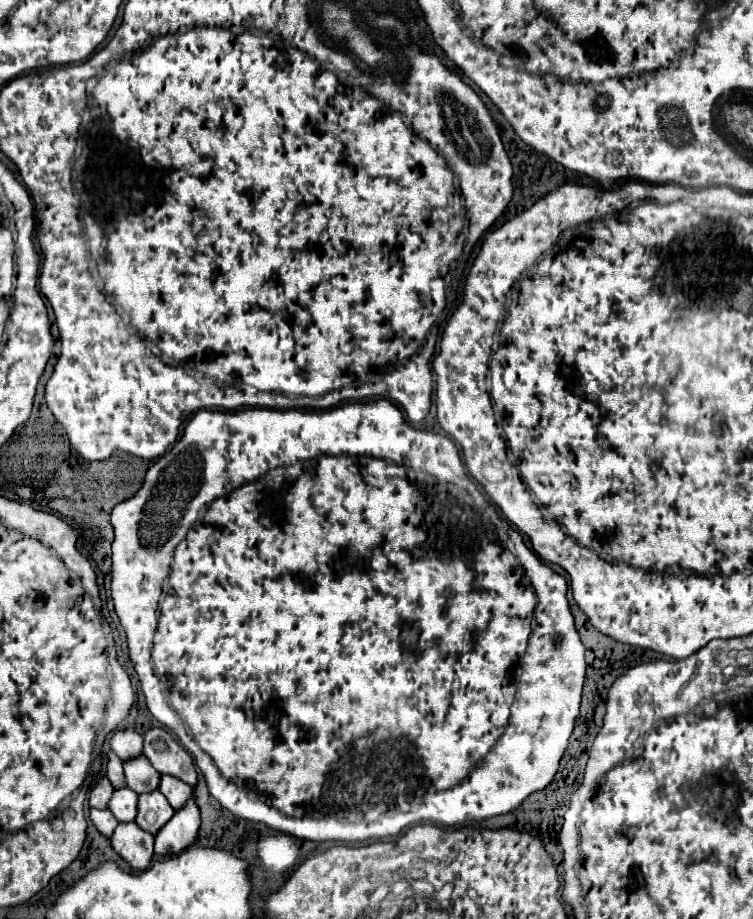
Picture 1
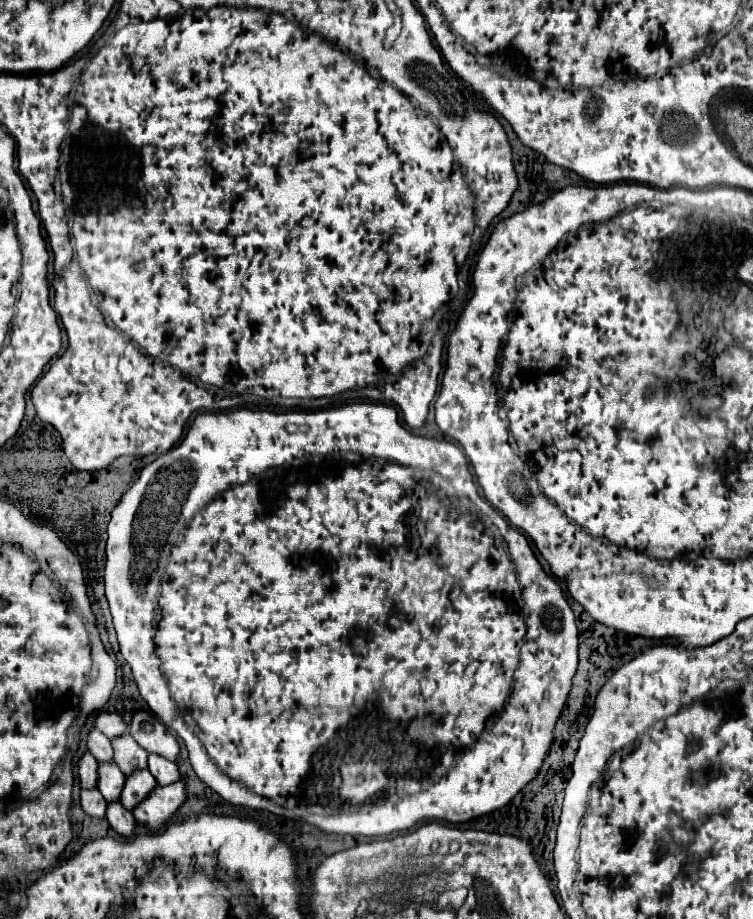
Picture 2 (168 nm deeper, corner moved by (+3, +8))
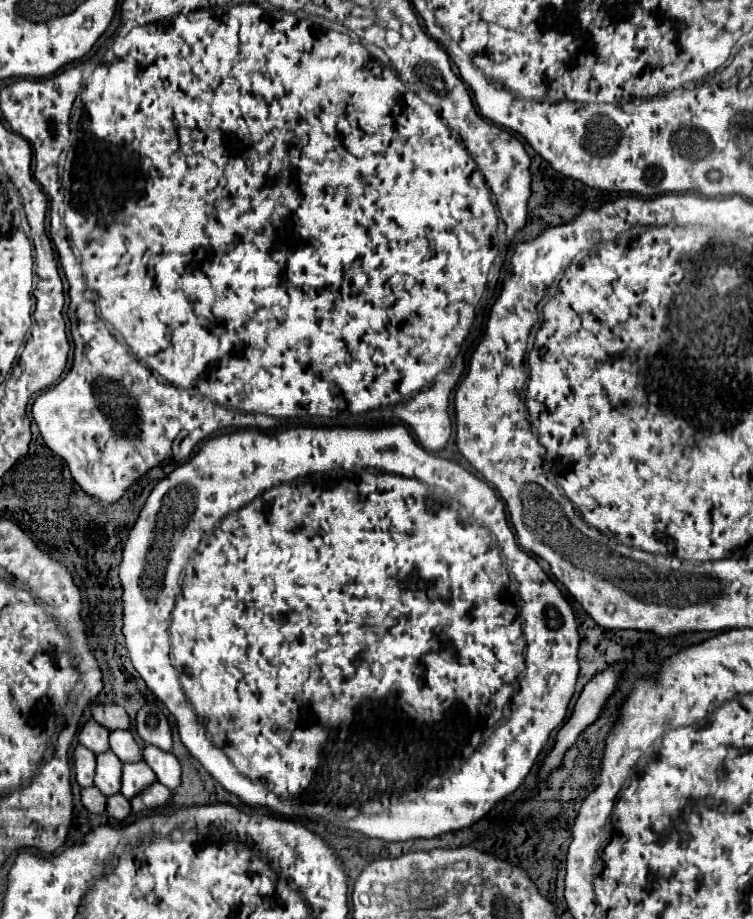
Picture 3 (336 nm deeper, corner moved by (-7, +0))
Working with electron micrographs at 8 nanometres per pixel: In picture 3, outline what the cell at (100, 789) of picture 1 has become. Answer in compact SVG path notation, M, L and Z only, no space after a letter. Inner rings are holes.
M79 744L75 748L75 772L77 772L77 782L79 782L81 788L95 786L95 782L93 782L93 778L95 778L95 764L97 764L95 754L89 748Z

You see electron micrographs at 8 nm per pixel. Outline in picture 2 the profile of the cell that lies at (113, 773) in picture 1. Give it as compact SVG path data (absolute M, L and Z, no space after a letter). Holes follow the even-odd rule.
M93 728L87 736L87 748L89 752L99 760L99 762L109 762L113 760L113 748L111 742L105 734L101 734L97 728Z

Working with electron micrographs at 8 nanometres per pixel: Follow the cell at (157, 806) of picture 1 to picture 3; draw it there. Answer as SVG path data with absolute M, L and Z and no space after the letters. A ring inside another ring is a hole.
M145 762L143 764L125 764L121 794L127 800L133 800L135 796L139 796L139 792L143 792L145 788L149 788L155 782L157 782L157 776L155 776L155 772L151 772L151 768Z

